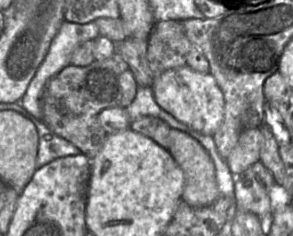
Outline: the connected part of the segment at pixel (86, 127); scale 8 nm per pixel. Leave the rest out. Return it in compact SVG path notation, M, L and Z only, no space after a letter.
M118 52L87 66L68 65L44 86L40 99L42 121L53 133L71 142L81 153L93 159L108 136L98 120L99 113L106 108L129 106L136 96L137 87L129 65Z

